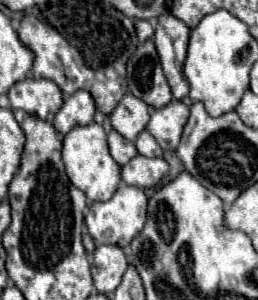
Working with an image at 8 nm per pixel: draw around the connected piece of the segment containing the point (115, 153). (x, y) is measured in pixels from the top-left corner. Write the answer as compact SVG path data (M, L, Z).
M110 131L110 133L108 133L108 147L110 155L114 157L114 161L116 161L118 165L126 165L132 157L138 155L136 145L134 145L132 141L124 139L124 137L122 137L120 133L116 133L116 131Z

